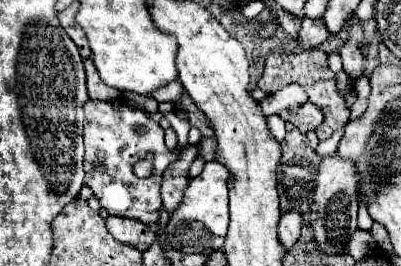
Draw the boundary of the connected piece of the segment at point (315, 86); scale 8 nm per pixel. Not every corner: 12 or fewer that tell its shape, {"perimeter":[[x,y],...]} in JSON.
{"perimeter":[[320,47],[270,51],[258,87],[306,89],[324,113],[320,141],[344,127],[350,109]]}

